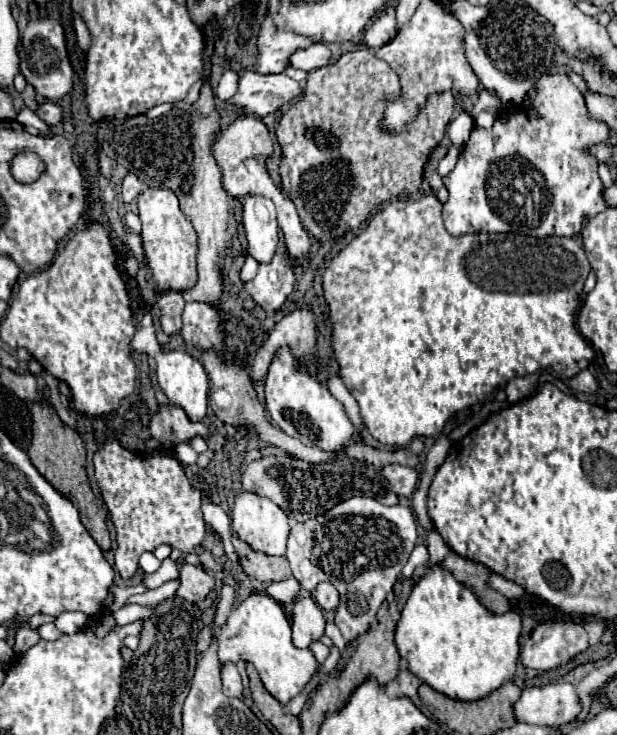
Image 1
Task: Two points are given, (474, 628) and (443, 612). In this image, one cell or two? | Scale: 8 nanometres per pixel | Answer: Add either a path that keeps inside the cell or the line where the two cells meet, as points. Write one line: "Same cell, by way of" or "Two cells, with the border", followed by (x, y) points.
Same cell, by way of (469, 629)

